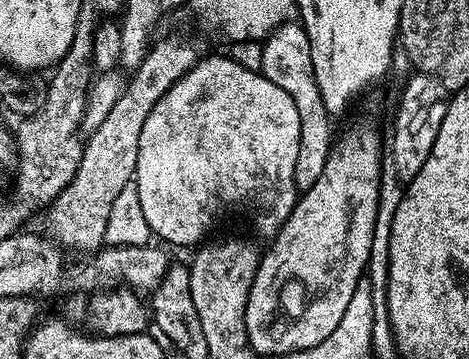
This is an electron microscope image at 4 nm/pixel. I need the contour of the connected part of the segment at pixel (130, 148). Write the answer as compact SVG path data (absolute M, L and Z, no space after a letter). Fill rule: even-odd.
M166 38L158 42L149 49L143 64L131 71L124 95L114 104L114 108L110 108L106 120L87 135L74 180L70 180L68 187L47 207L51 237L69 251L95 252L105 245L106 220L110 220L114 199L122 193L122 188L133 185L136 177L138 139L142 136L146 118L153 111L154 104L158 104L168 89L186 72L190 72L198 60L195 44L184 38Z

